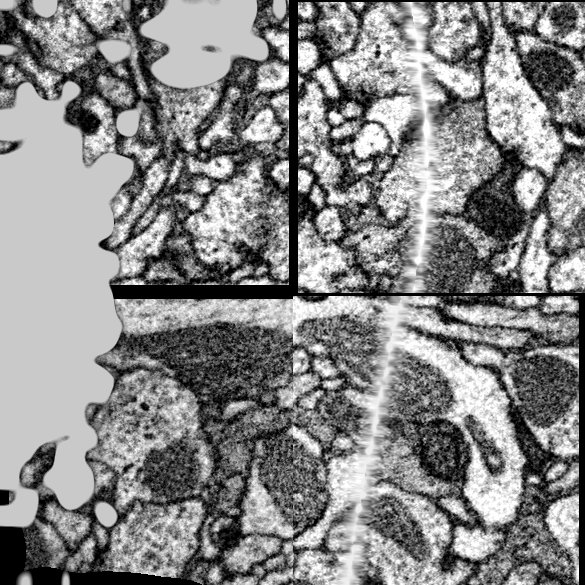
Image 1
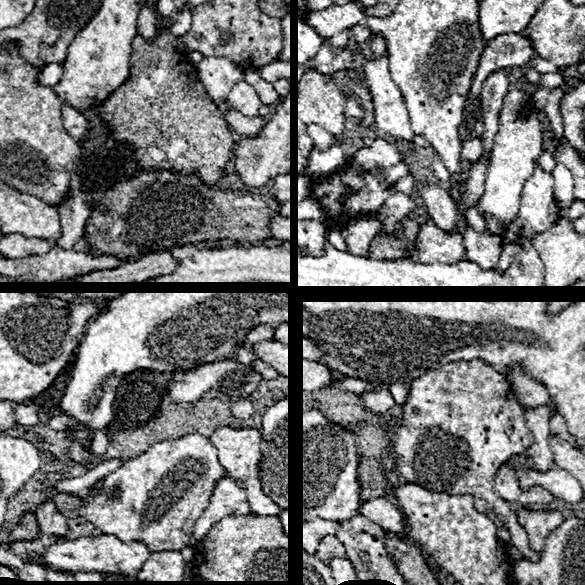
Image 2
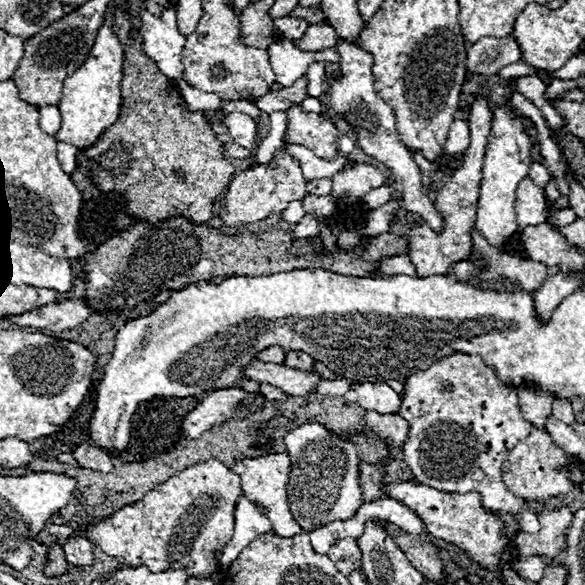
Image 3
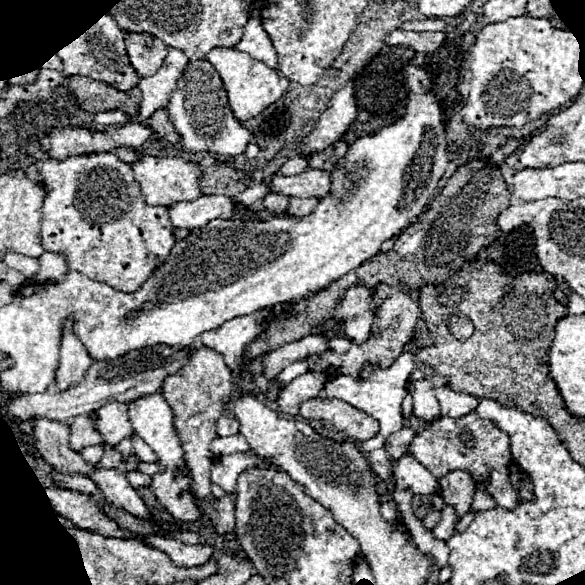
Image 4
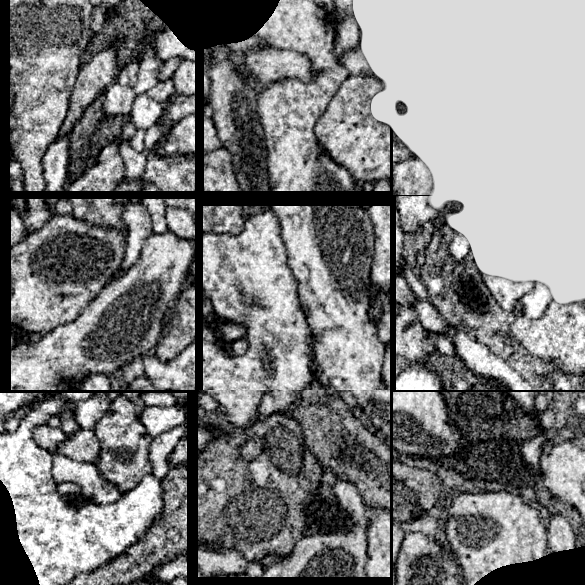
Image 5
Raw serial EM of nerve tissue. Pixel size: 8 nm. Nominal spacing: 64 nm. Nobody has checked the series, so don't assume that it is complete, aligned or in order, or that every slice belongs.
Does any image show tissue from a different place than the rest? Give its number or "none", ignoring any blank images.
none

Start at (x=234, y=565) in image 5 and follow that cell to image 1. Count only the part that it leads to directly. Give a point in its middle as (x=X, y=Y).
(x=518, y=120)

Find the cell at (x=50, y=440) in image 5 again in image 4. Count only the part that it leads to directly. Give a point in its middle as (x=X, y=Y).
(x=441, y=530)

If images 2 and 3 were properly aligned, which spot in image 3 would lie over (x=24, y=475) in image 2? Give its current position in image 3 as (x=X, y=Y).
(x=50, y=514)

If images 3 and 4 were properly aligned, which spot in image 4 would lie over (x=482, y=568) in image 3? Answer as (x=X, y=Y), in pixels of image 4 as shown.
(x=20, y=103)

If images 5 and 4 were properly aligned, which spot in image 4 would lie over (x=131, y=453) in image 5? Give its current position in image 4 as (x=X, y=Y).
(x=463, y=430)

